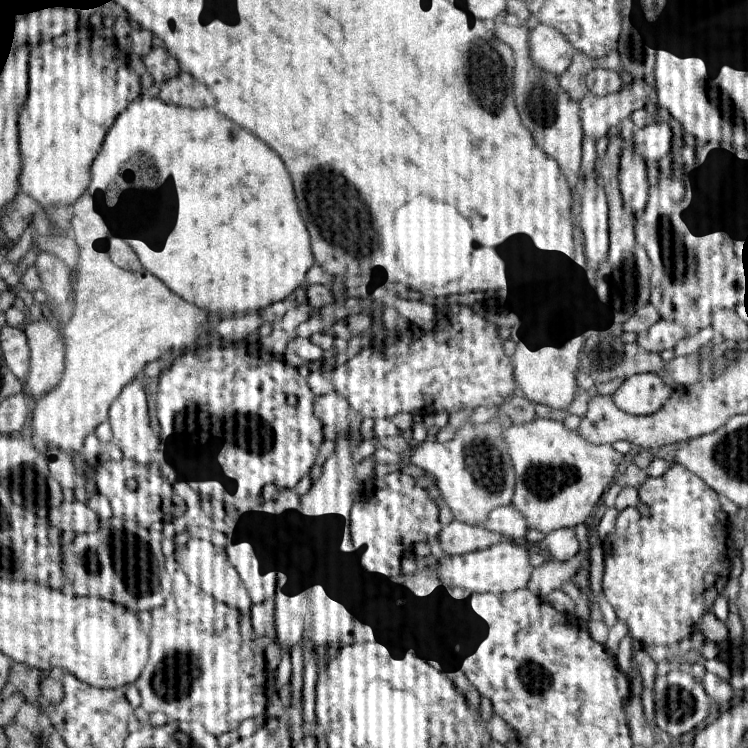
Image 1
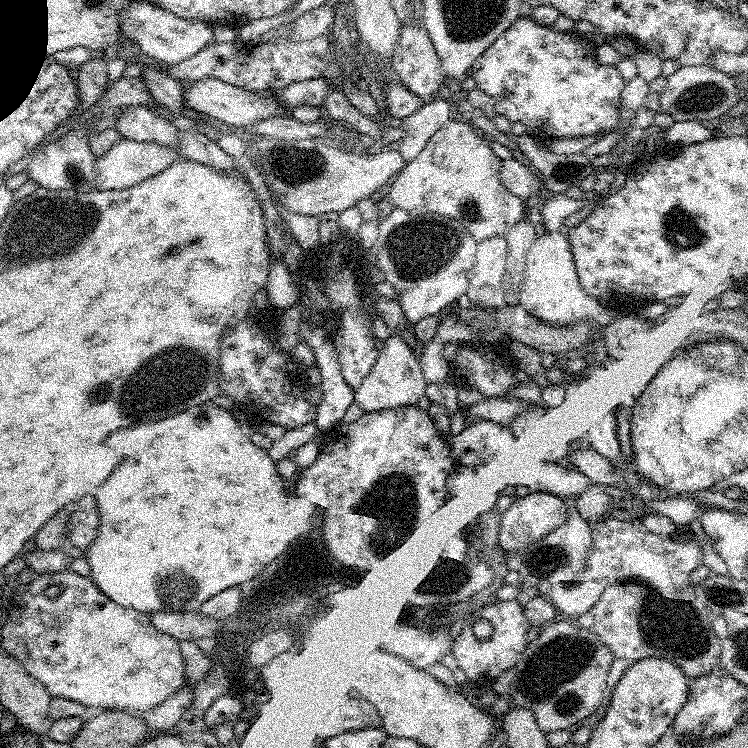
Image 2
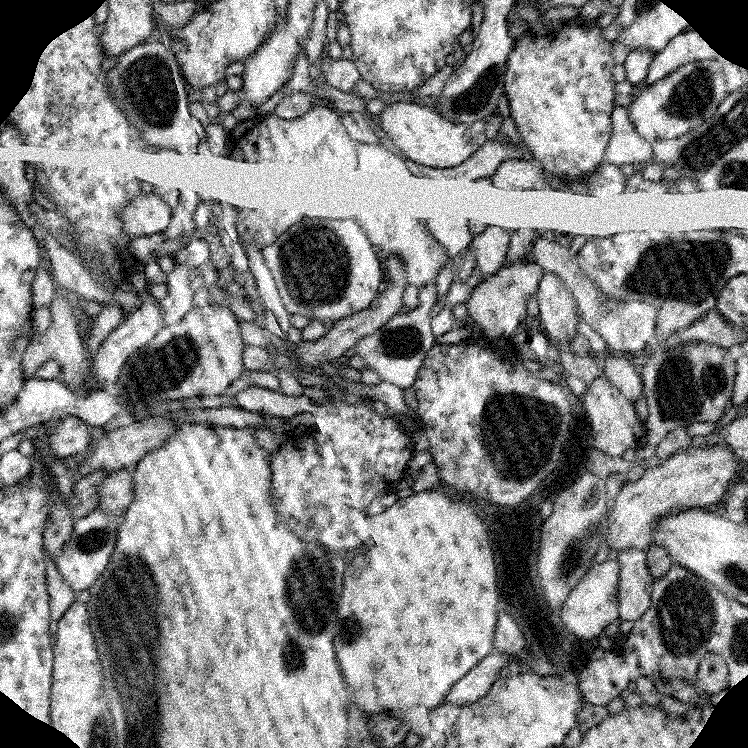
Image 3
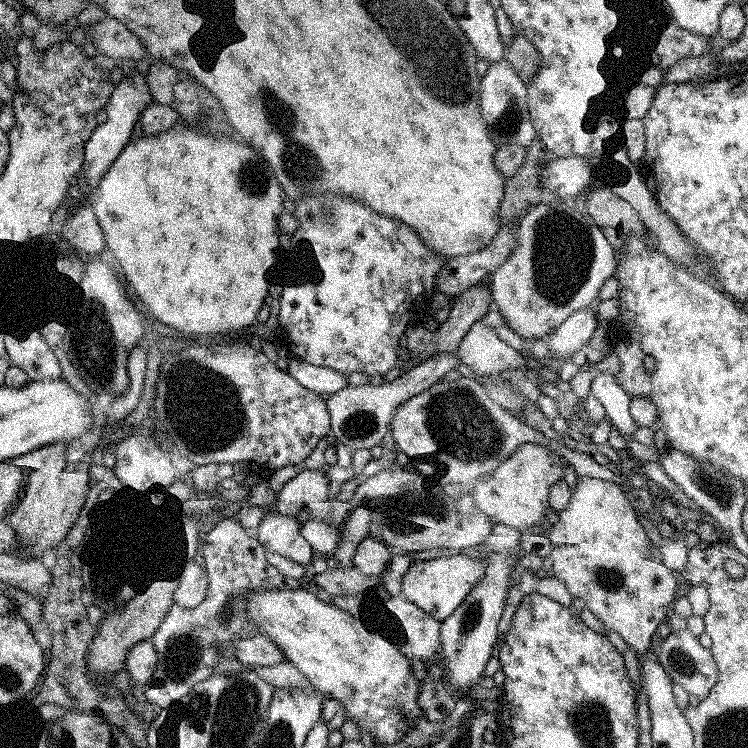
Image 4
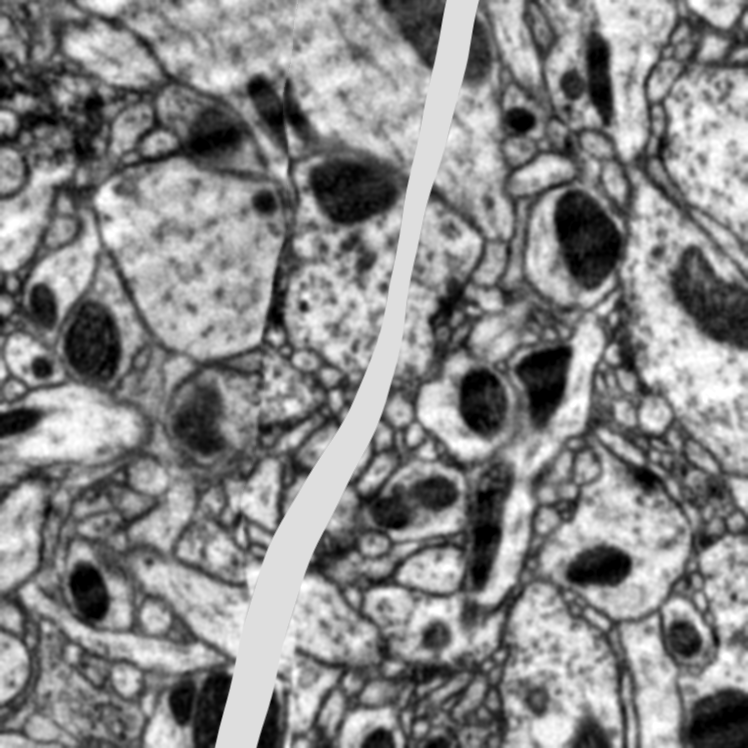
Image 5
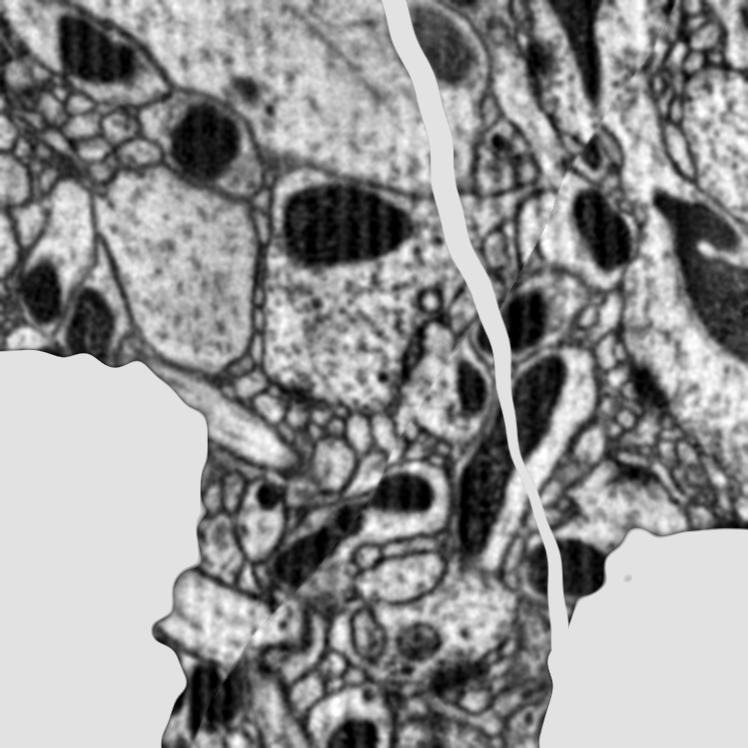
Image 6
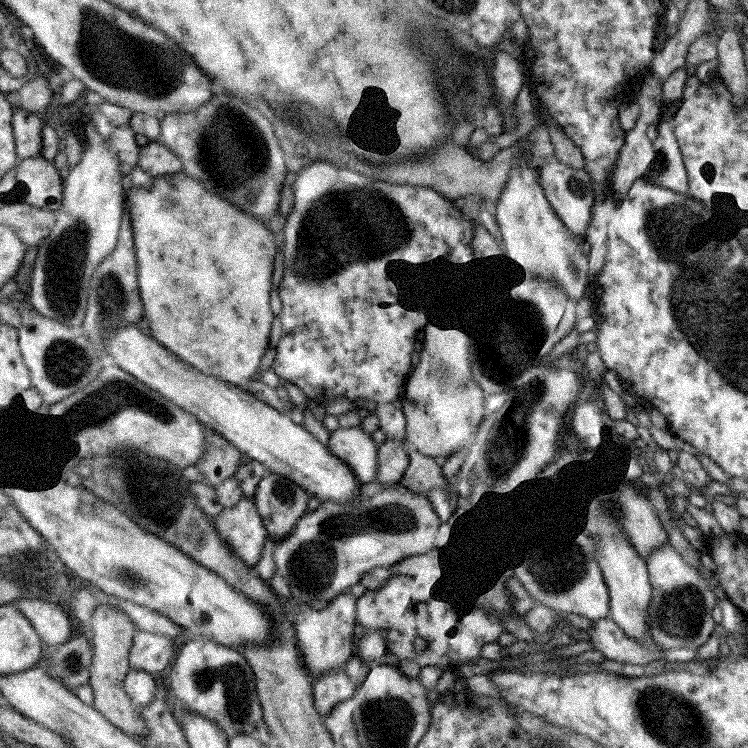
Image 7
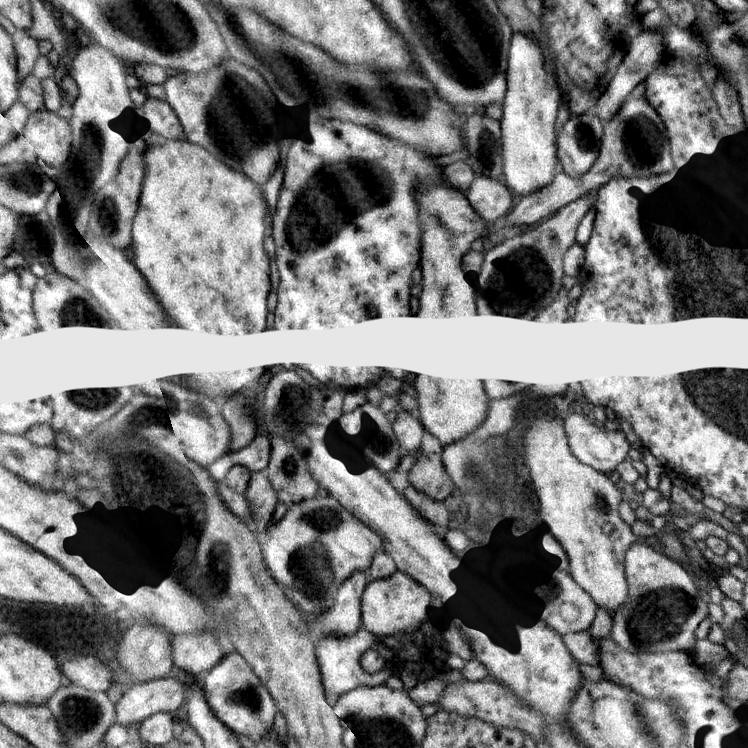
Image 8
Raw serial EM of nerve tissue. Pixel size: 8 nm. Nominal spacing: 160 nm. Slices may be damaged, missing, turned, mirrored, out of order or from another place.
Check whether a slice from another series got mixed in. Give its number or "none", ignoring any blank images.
none

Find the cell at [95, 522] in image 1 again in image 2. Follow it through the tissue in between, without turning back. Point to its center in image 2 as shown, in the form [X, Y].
[524, 736]

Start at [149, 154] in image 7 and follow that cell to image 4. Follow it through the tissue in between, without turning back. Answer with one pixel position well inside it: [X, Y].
[161, 118]

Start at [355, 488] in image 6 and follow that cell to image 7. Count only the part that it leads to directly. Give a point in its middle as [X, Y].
[393, 461]

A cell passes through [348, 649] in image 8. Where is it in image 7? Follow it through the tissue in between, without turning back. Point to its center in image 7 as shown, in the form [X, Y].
[332, 689]

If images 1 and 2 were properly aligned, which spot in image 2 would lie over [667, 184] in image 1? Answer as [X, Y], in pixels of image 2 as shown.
[196, 52]

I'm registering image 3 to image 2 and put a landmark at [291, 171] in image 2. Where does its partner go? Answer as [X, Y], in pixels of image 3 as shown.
[187, 361]

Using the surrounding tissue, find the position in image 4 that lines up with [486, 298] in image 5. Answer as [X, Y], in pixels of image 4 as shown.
[460, 309]

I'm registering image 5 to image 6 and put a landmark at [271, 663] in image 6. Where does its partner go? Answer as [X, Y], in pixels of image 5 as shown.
[315, 656]

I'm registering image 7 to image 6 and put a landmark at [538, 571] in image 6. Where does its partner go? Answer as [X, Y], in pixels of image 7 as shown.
[544, 566]

